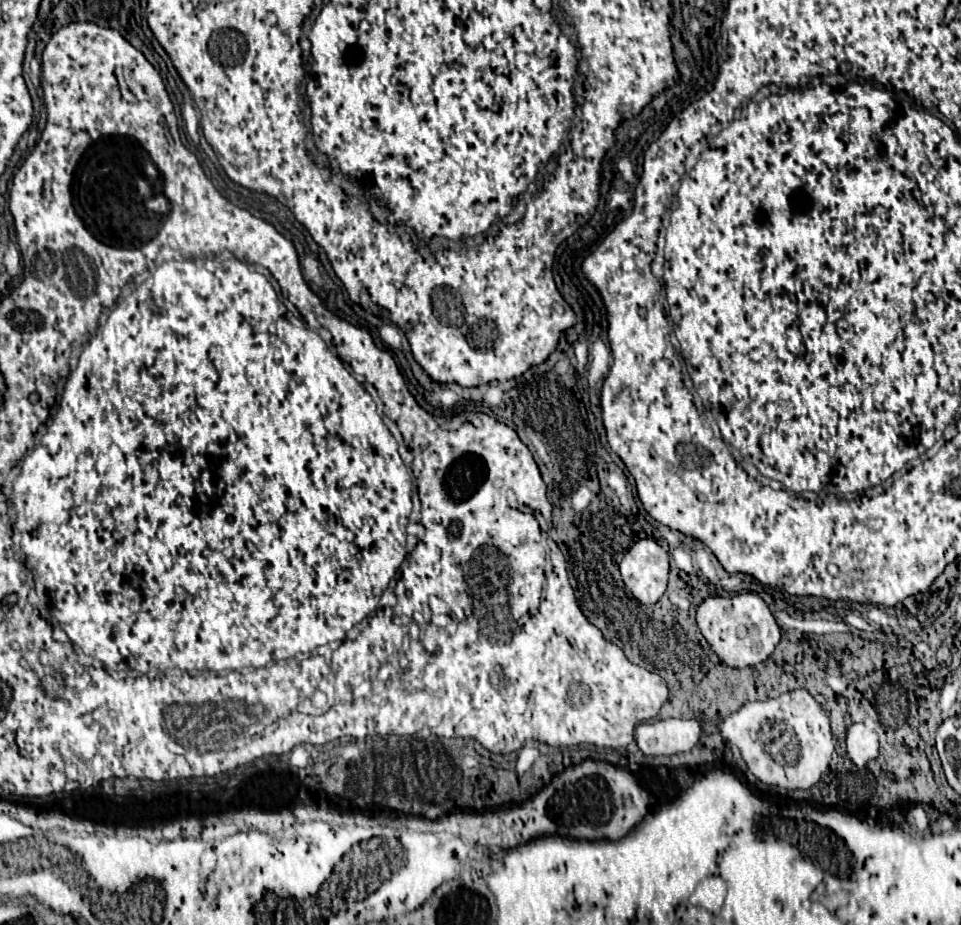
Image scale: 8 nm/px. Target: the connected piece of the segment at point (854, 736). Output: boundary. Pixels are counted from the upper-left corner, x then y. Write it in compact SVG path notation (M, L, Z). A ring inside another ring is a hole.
M856 723L848 729L846 745L848 745L848 757L858 767L866 765L870 759L878 755L878 735L870 731L864 723Z

